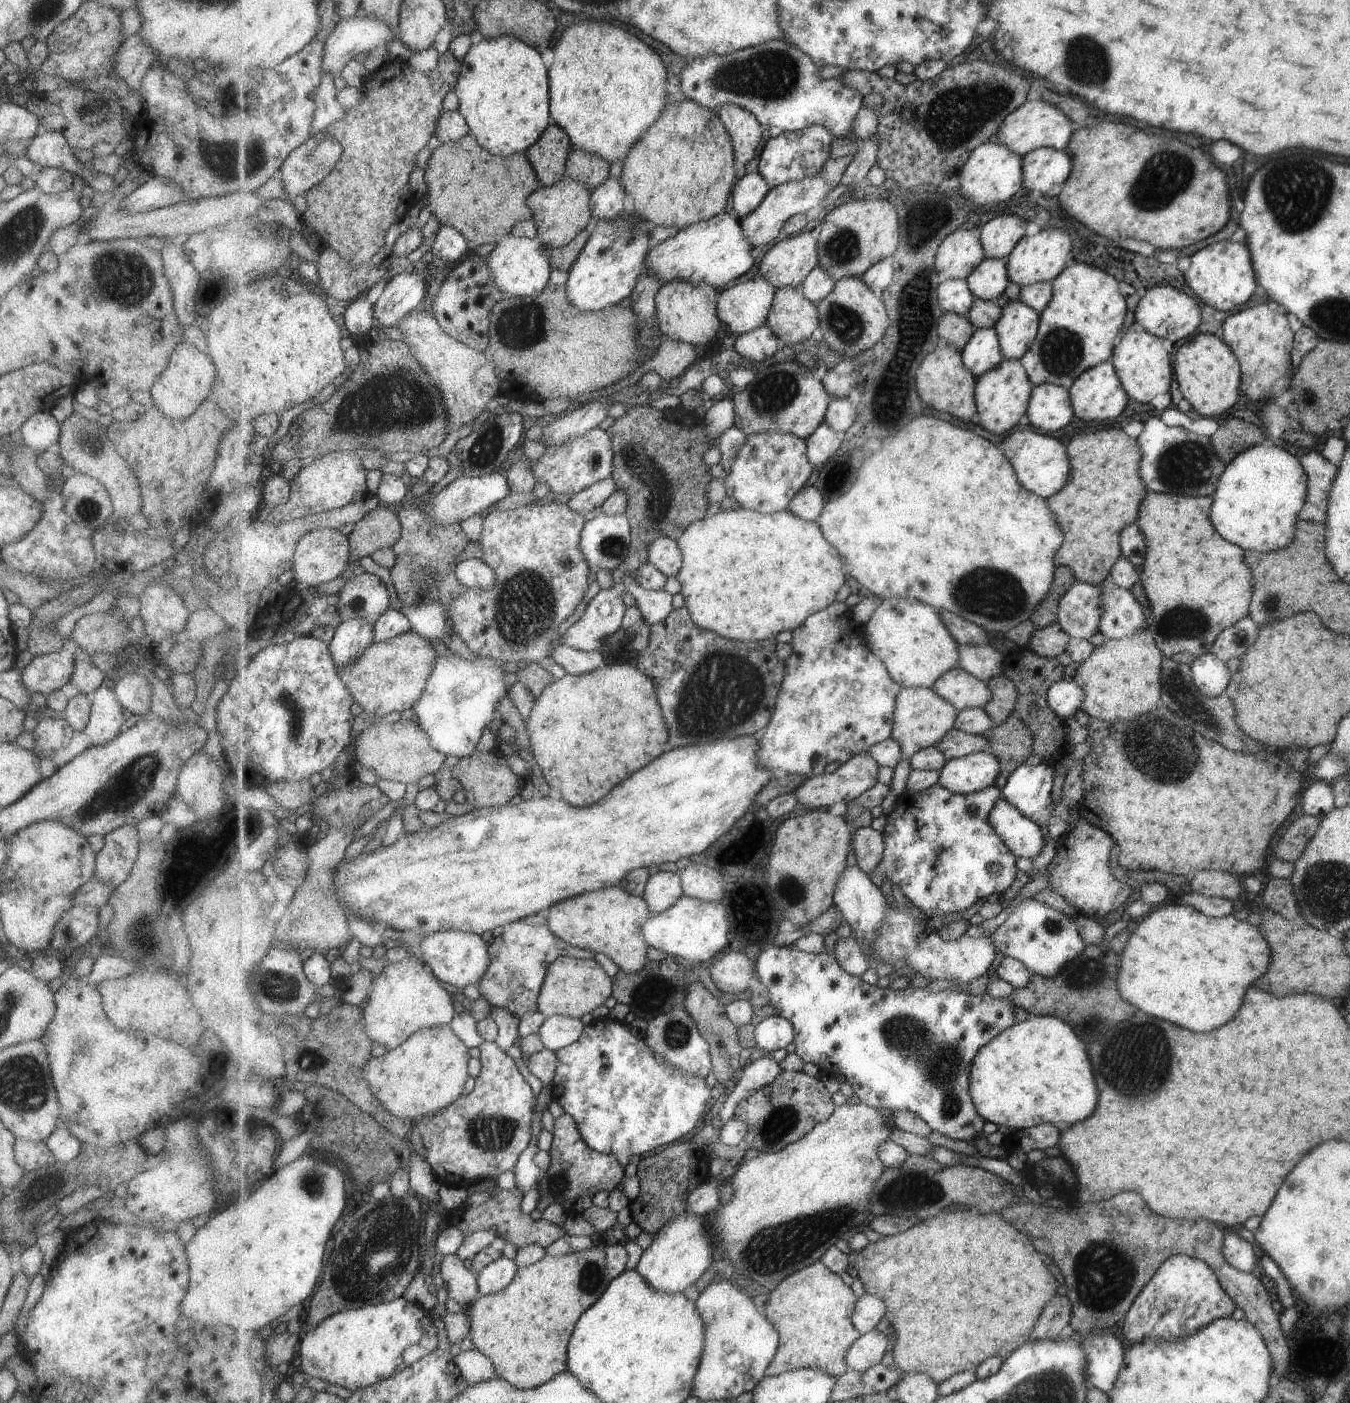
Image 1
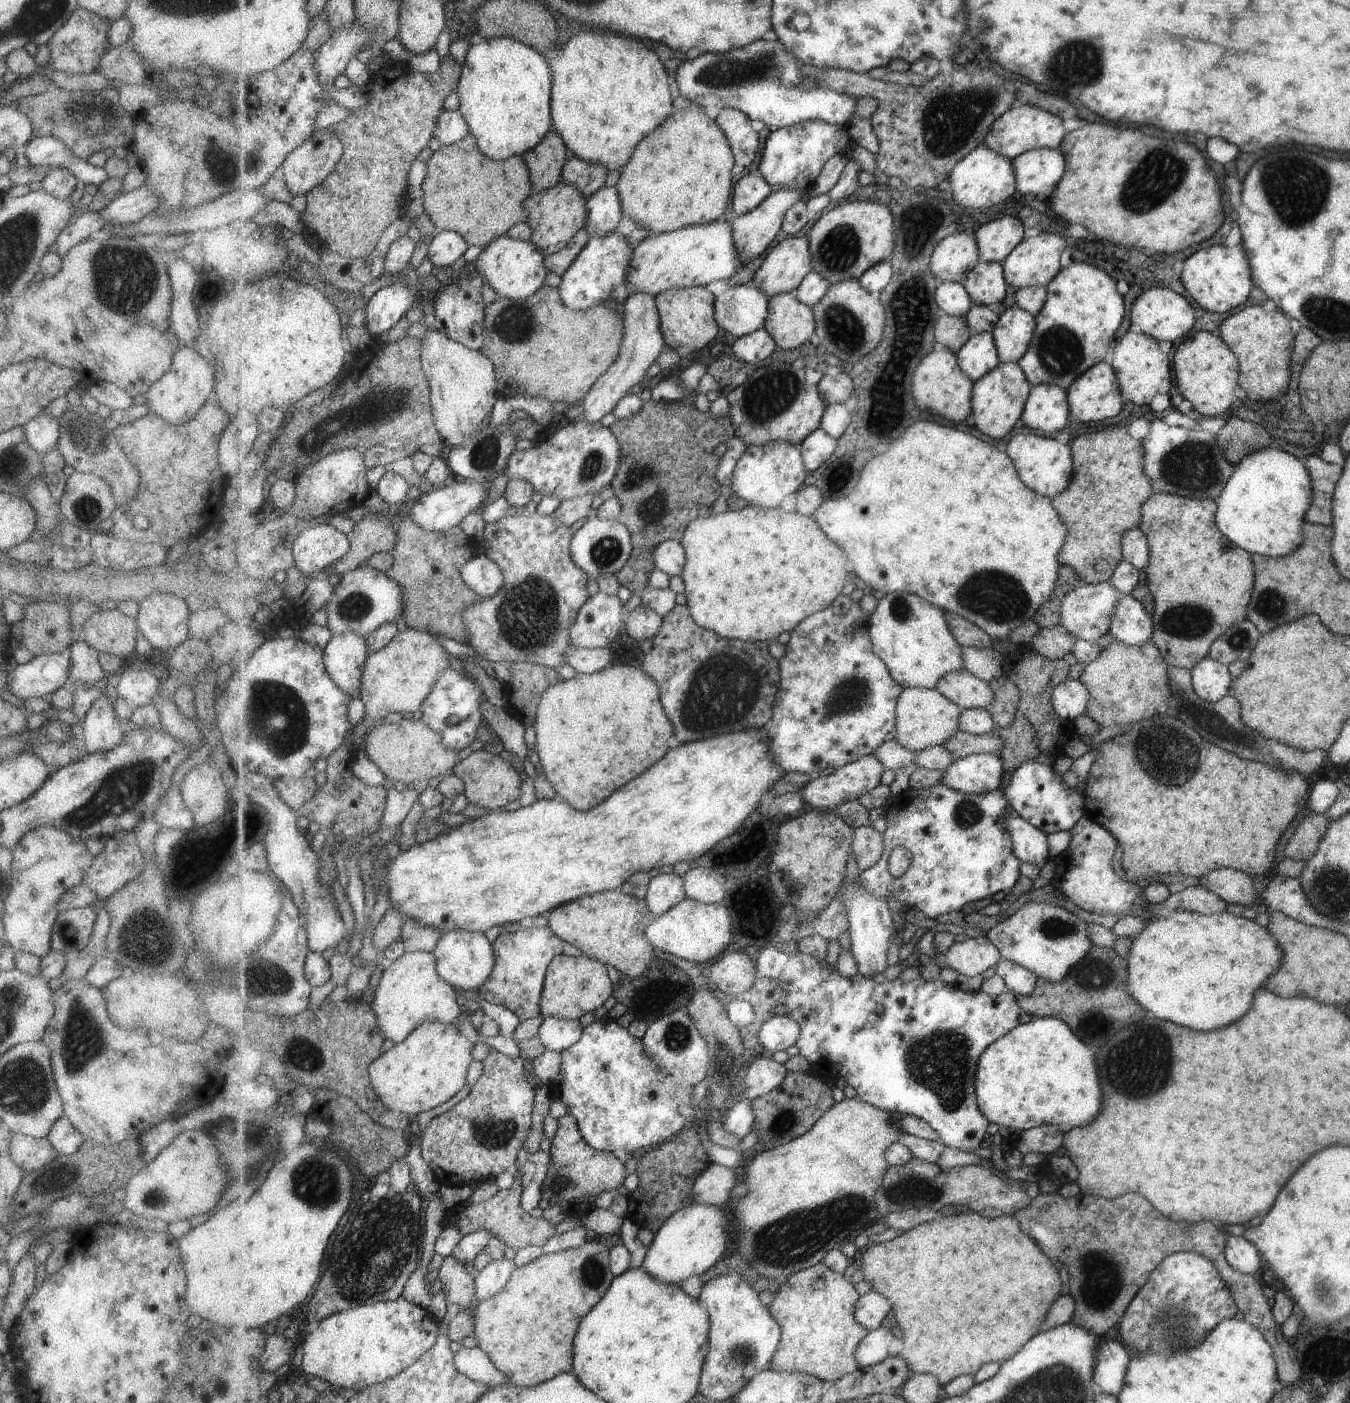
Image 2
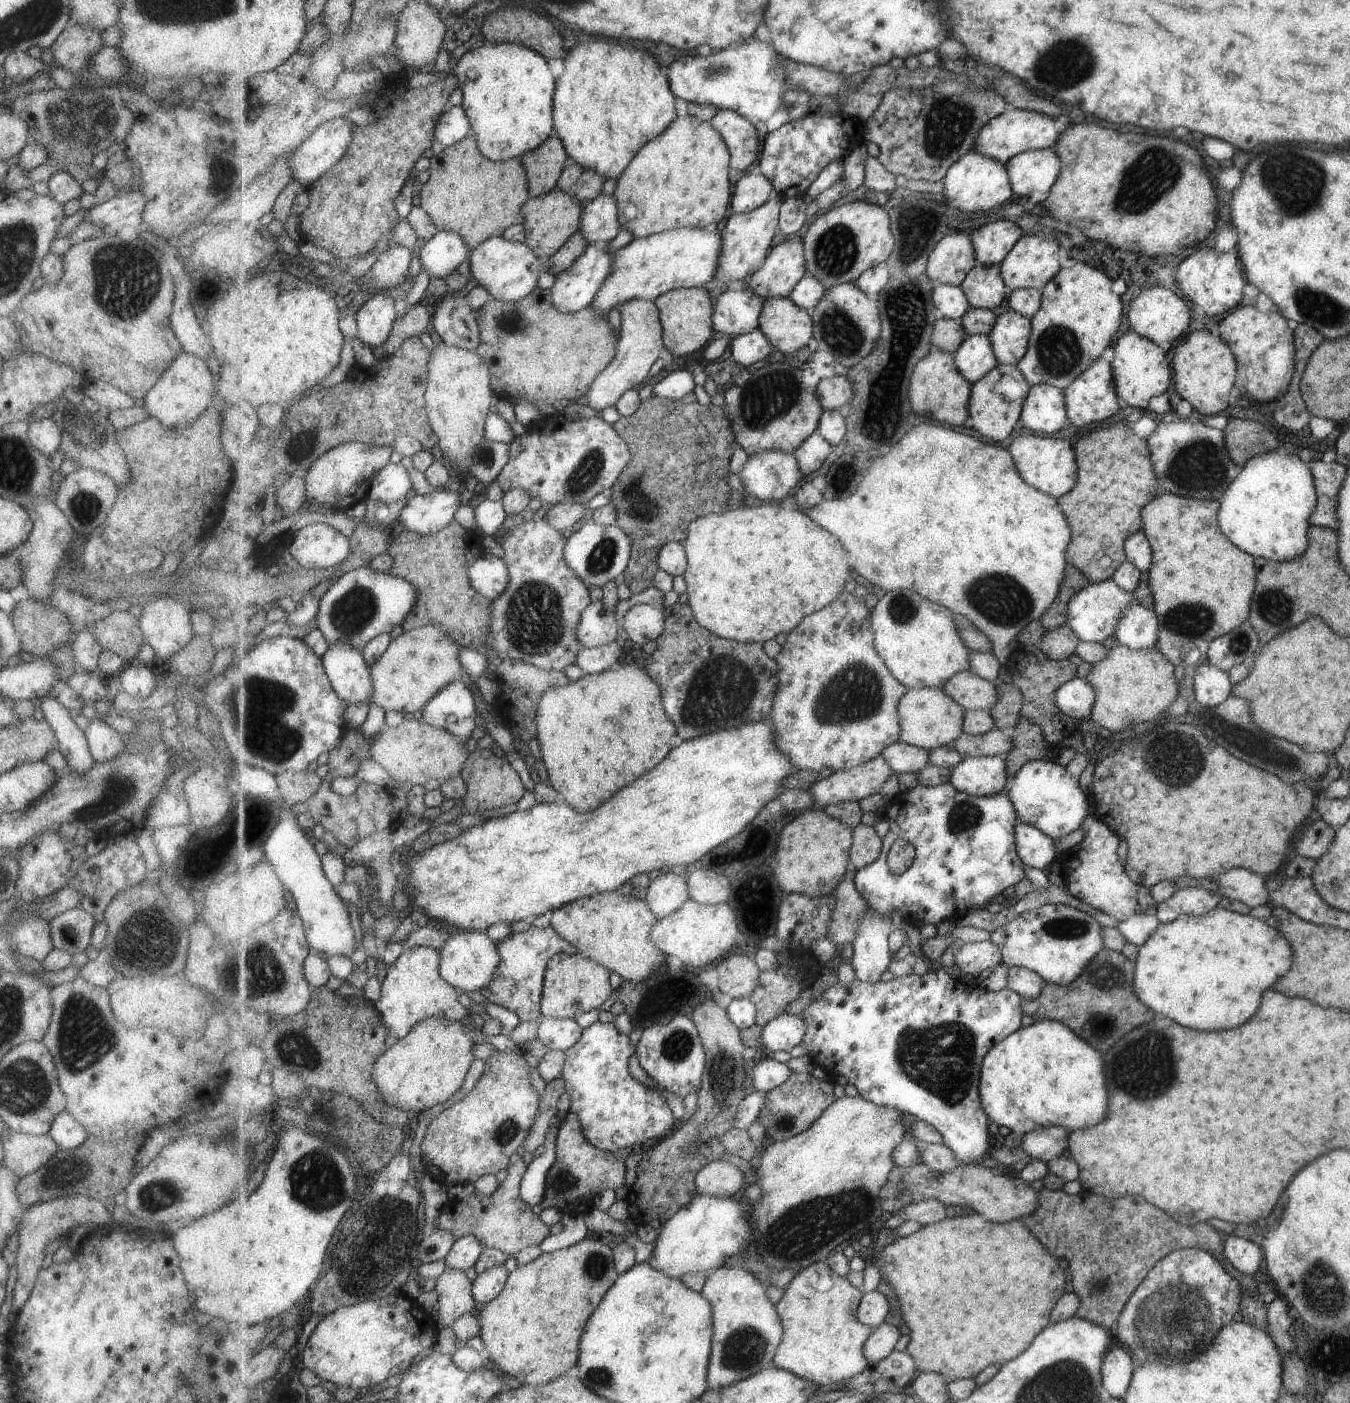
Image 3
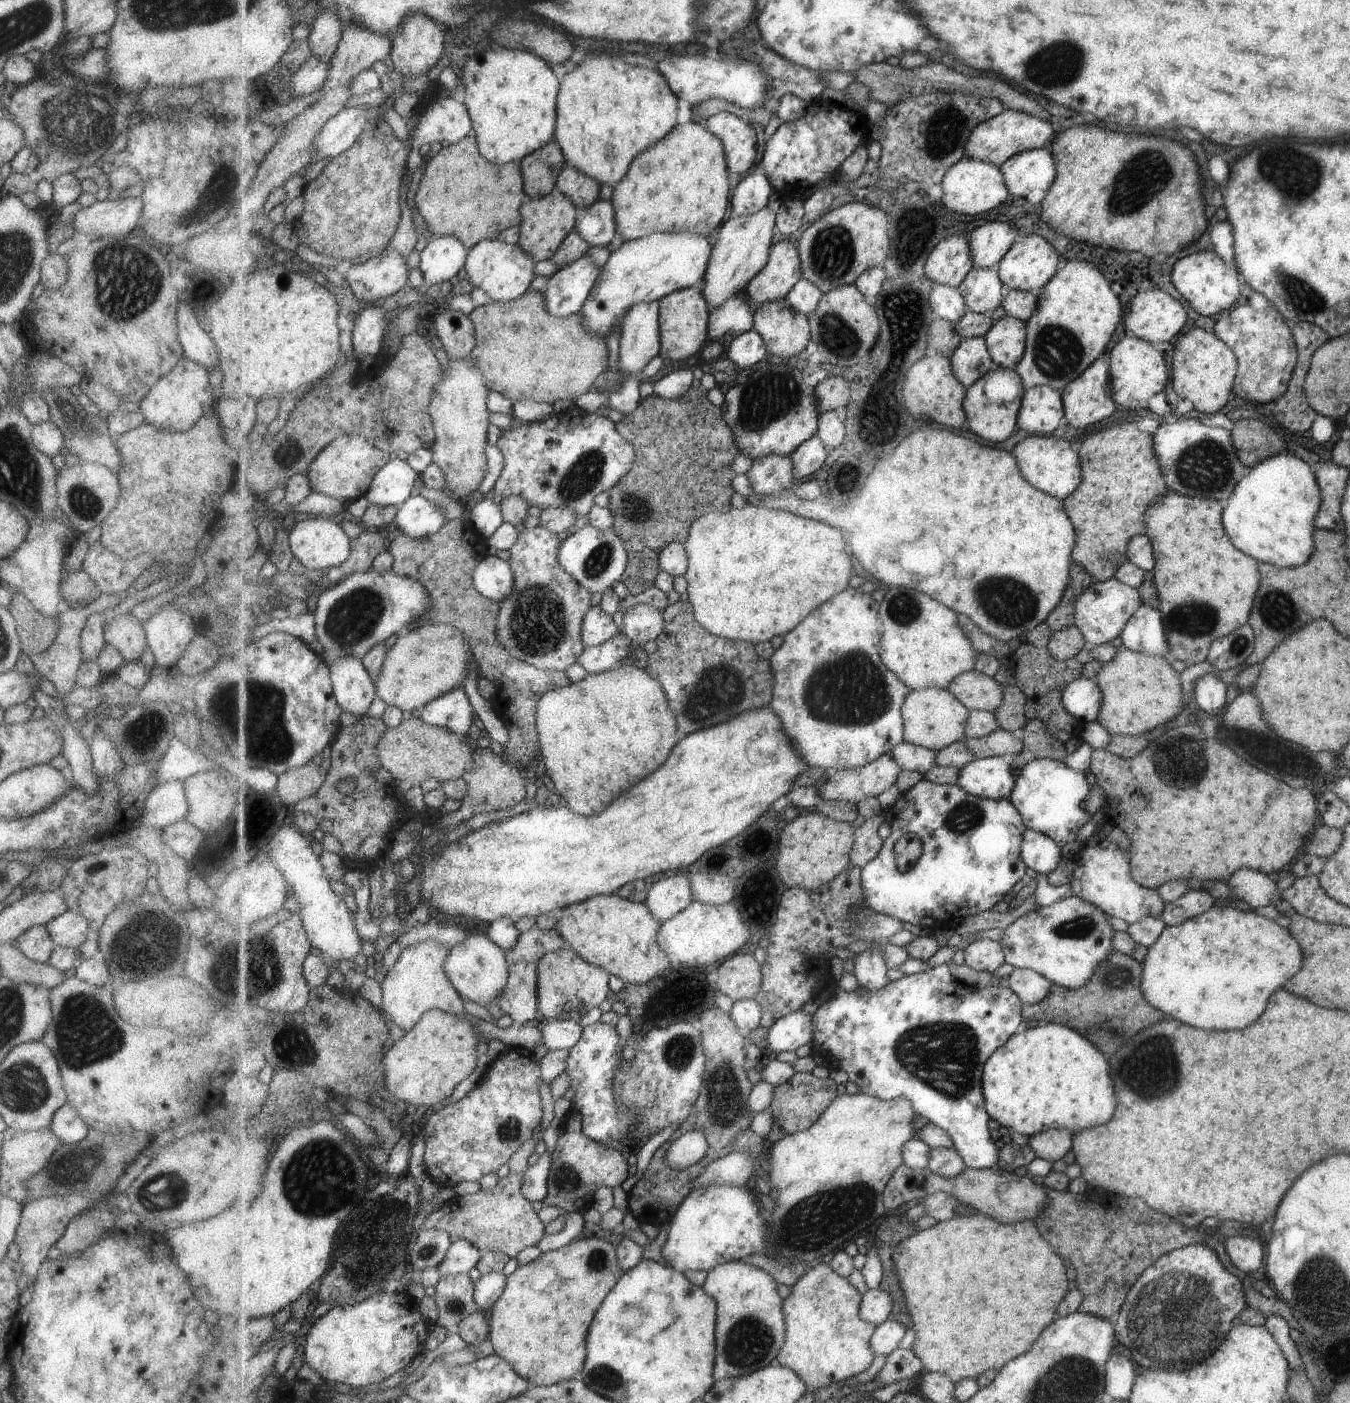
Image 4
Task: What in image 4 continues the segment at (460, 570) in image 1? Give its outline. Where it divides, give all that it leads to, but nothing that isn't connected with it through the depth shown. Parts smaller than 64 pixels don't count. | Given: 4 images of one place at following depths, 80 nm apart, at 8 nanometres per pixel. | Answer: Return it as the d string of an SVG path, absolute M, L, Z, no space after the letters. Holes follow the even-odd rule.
M488 555L476 566L474 583L481 594L501 604L513 594L515 573L509 561Z

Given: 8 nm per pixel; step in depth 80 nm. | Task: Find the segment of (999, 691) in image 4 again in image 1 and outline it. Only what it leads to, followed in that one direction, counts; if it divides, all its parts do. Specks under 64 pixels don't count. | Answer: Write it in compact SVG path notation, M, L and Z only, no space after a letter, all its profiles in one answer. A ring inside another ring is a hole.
M960 666L942 674L933 689L945 700L952 702L960 711L973 707L985 707L993 698L988 683L969 674Z

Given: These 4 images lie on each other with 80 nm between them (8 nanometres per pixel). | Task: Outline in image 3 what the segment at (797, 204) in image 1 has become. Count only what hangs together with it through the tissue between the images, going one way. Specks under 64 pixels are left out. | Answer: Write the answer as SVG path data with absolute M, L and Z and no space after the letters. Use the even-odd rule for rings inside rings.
M776 194L770 201L750 213L734 212L731 215L724 227L724 245L718 260L718 271L714 274L715 279L730 278L728 288L741 286L765 264L770 255L769 244L773 242L773 236L777 232L780 210L785 199L787 198Z

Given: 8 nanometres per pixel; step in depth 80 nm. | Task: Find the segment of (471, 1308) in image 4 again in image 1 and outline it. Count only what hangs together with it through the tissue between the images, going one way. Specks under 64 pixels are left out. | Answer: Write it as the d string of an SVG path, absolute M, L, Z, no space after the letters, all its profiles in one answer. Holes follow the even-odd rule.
M444 1255L439 1267L447 1298L452 1298L463 1308L468 1308L477 1302L481 1297L478 1275L472 1269L465 1268L463 1259L459 1255Z

